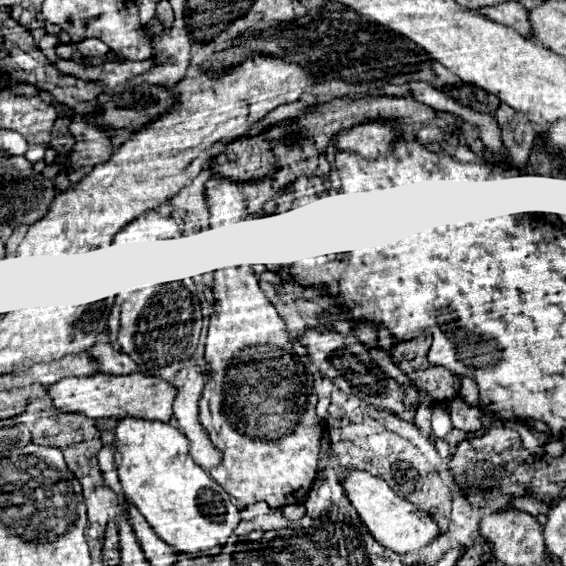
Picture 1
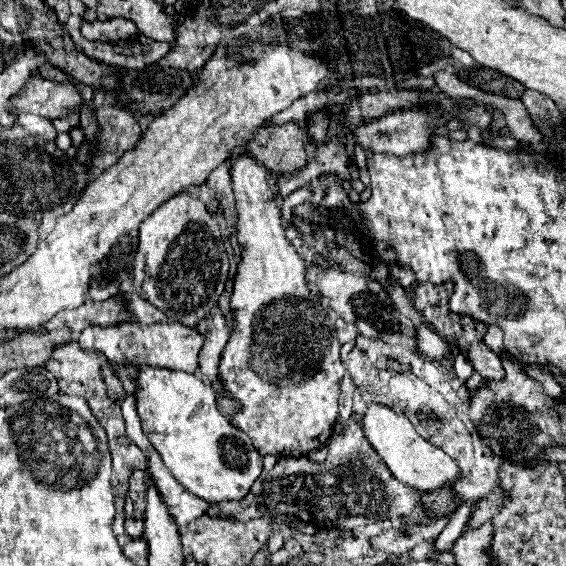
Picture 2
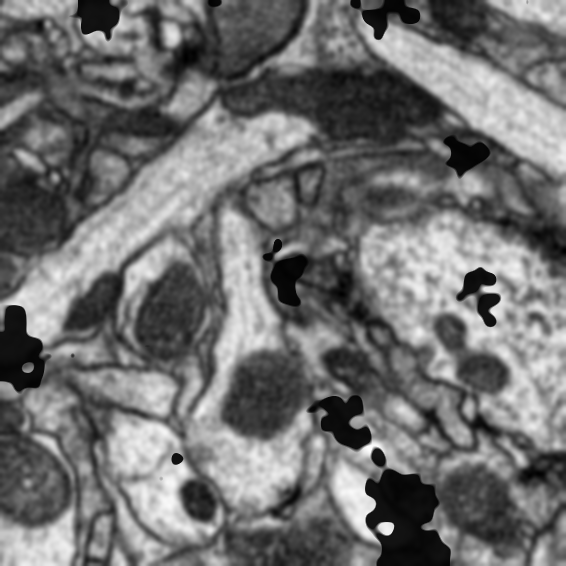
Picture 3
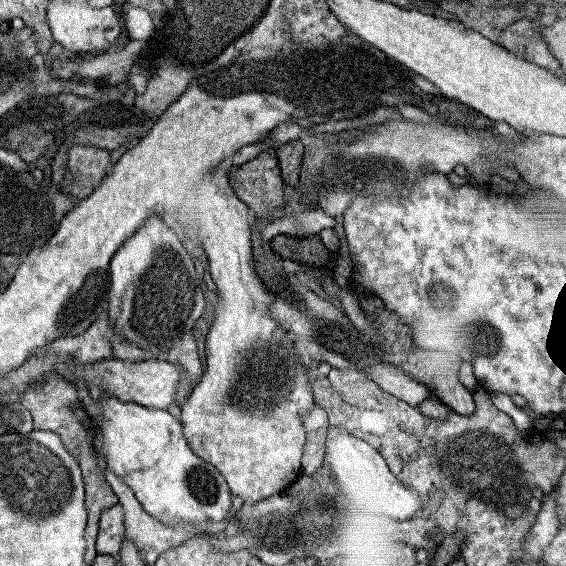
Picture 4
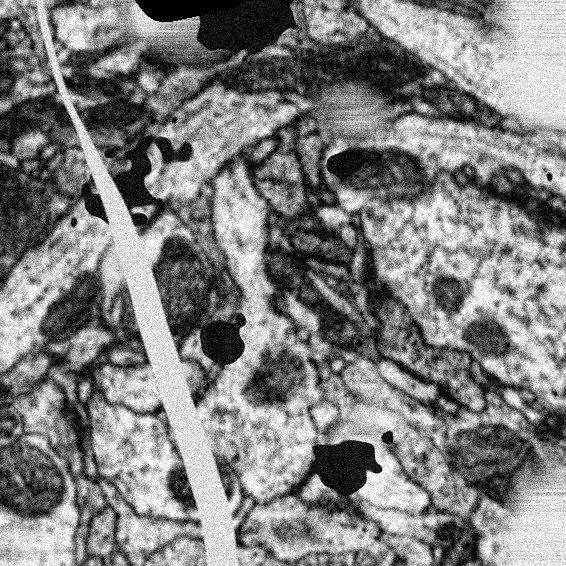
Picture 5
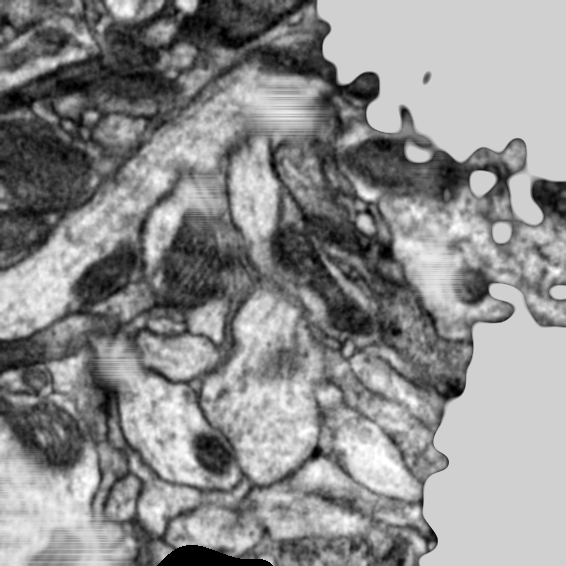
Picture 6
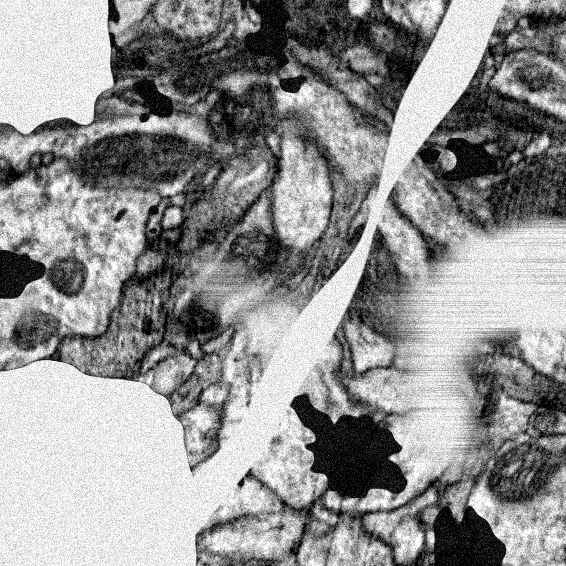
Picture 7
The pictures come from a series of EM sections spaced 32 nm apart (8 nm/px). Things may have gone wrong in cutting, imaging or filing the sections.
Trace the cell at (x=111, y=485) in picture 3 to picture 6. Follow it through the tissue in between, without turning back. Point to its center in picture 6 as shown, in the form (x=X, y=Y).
(x=160, y=503)

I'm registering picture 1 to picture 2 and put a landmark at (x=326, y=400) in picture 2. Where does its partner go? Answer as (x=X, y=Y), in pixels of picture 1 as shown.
(x=301, y=456)

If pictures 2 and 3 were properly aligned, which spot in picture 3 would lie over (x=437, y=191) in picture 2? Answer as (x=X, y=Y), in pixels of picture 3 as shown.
(x=423, y=256)

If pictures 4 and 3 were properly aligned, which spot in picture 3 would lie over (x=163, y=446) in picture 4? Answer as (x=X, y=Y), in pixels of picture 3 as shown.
(x=160, y=457)

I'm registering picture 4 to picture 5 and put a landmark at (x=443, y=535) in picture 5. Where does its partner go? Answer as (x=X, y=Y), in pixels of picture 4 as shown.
(x=428, y=539)

